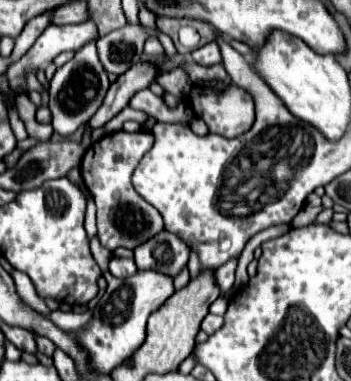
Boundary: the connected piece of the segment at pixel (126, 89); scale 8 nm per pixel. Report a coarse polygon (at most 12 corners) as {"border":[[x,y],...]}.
{"border":[[142,62],[118,76],[88,122],[100,128],[150,86],[156,68]]}

